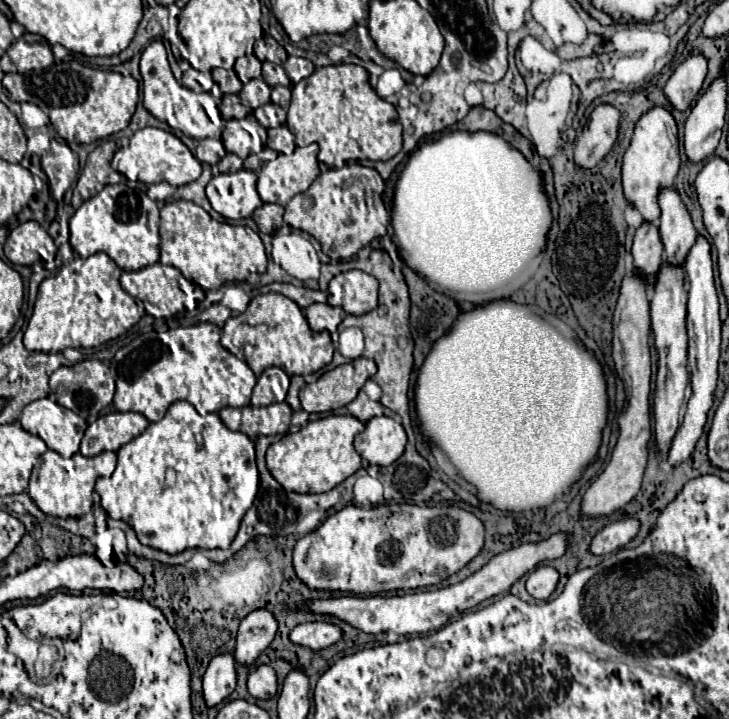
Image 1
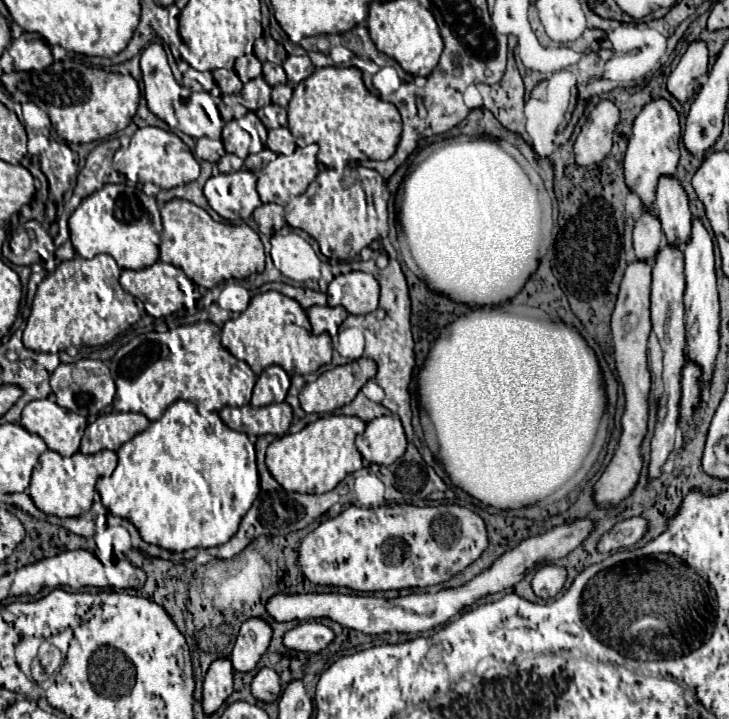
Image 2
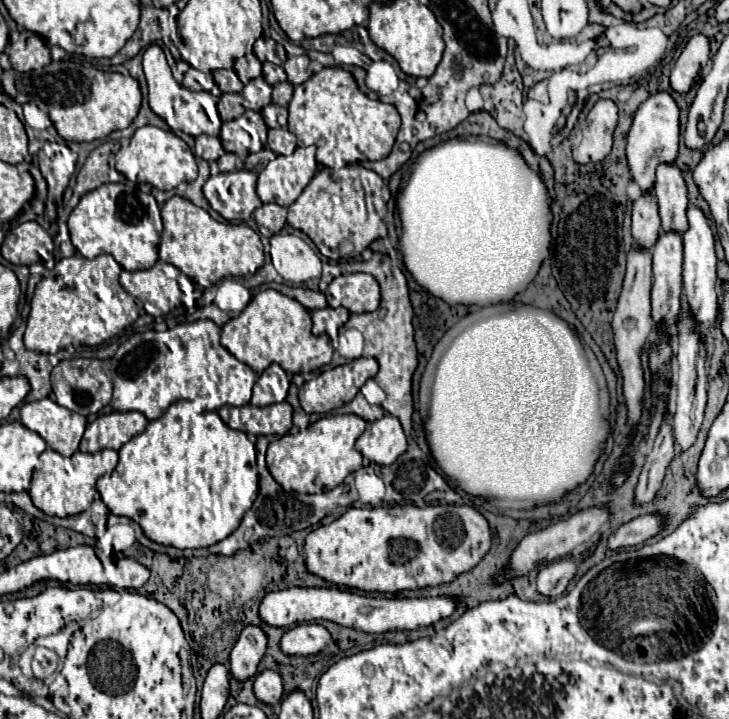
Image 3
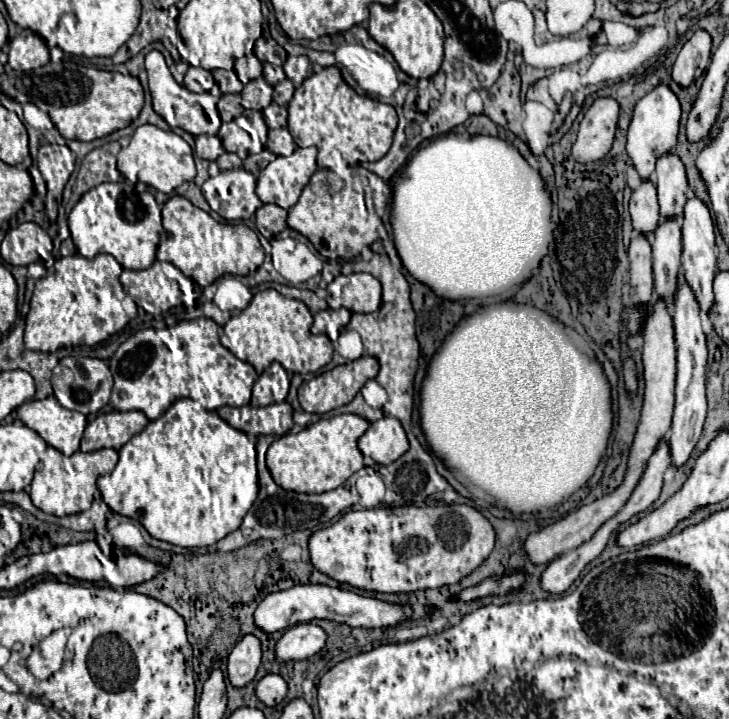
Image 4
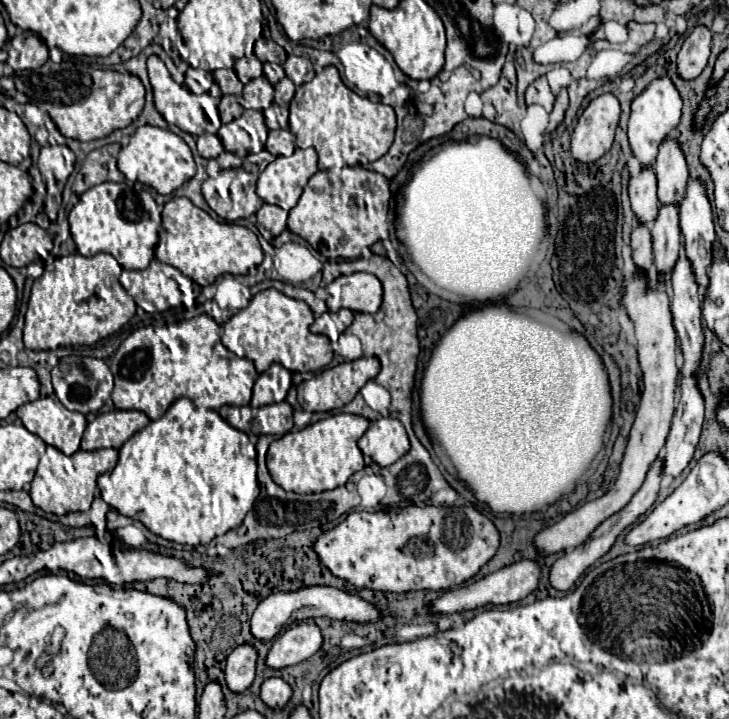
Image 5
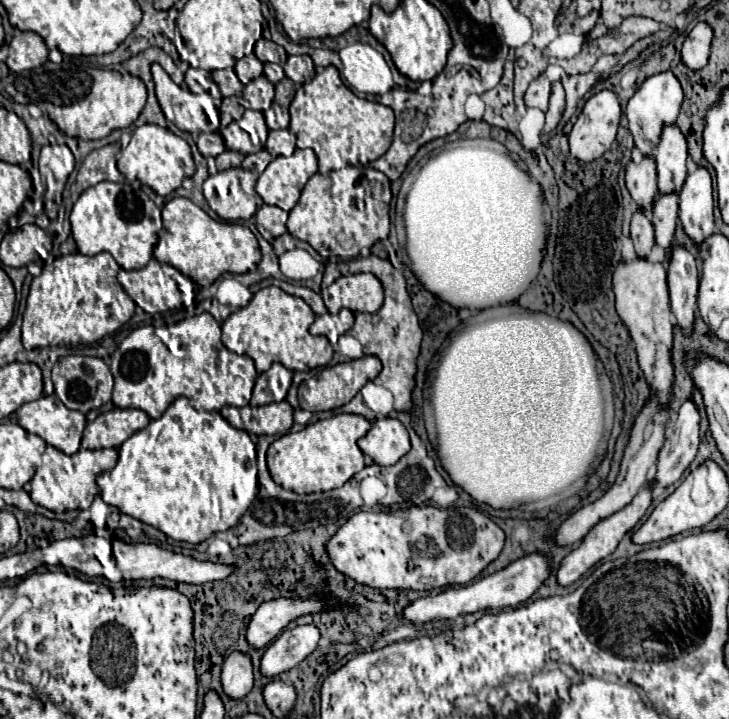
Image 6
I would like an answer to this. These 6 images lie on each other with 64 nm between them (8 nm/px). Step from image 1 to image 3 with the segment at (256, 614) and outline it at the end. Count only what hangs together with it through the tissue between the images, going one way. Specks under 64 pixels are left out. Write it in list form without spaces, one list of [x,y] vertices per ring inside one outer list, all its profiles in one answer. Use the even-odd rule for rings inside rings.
[[[244,626],[238,642],[230,652],[230,672],[236,680],[246,680],[256,674],[258,662],[266,652],[268,638],[260,626]]]

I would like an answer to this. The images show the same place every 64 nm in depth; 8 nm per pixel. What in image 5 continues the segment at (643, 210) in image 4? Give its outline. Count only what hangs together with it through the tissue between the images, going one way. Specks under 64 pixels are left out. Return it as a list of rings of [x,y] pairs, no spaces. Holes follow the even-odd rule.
[[[644,168],[640,176],[632,178],[628,192],[630,192],[630,204],[636,220],[640,224],[654,222],[656,212],[660,210],[660,204],[656,198],[656,176],[652,168]]]

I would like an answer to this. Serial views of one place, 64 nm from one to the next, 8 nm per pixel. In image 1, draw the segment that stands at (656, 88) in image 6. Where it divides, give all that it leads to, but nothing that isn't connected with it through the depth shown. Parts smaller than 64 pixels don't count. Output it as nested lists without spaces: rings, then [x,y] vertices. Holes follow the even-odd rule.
[[[650,108],[636,124],[632,142],[624,154],[622,162],[622,188],[624,198],[644,216],[646,222],[656,224],[660,218],[658,194],[664,188],[674,186],[678,174],[680,156],[678,156],[678,130],[672,114],[664,108]]]

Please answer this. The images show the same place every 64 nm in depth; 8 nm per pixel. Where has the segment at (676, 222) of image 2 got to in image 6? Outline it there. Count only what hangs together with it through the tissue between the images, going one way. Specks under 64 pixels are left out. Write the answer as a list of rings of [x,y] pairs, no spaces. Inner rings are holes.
[[[666,126],[654,152],[658,170],[658,192],[680,192],[688,174],[686,140],[678,126]]]

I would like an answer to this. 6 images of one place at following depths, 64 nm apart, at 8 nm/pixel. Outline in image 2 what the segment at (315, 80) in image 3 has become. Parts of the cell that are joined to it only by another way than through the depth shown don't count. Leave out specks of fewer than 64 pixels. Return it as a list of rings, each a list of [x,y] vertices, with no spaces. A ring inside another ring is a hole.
[[[328,66],[316,70],[312,76],[308,76],[308,82],[302,80],[294,88],[288,106],[288,128],[302,144],[320,144],[322,150],[318,160],[336,168],[354,158],[356,148],[362,150],[370,160],[388,160],[400,142],[402,120],[394,104],[384,102],[366,90],[362,72],[358,68]]]

